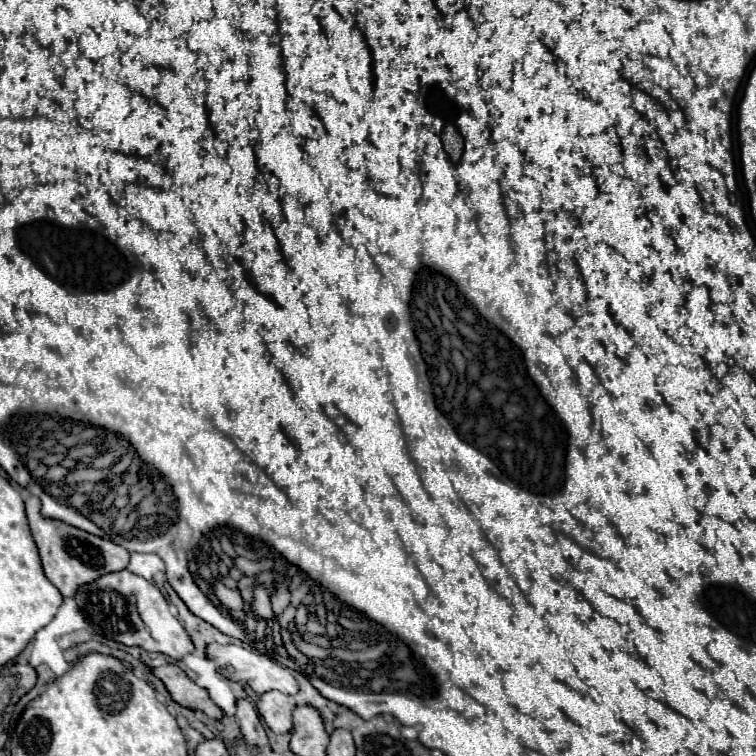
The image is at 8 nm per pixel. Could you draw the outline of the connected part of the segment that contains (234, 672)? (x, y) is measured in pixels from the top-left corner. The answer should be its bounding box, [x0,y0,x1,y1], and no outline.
[208,643,300,695]

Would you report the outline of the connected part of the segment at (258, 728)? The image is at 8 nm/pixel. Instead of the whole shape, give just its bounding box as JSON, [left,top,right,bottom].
[236,699,268,745]

